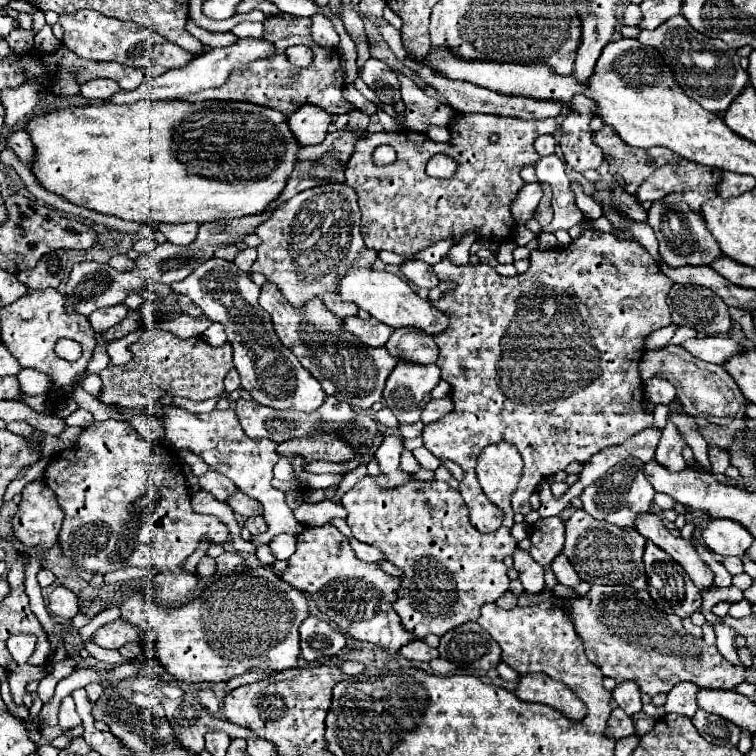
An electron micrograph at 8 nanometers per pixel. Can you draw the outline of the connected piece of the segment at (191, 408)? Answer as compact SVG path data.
M223 392L222 394L220 394L220 396L216 396L214 398L211 398L210 400L206 400L203 402L195 402L187 398L174 397L172 403L177 407L185 409L191 413L205 413L214 410L216 408L216 402L220 398L227 397L229 397L229 394L226 392Z

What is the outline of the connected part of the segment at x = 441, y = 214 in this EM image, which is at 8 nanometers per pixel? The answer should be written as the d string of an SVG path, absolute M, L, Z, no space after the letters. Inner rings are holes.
M458 114L450 124L454 144L438 144L424 134L410 134L410 130L398 134L378 132L358 140L344 174L346 184L358 194L362 210L360 230L366 246L378 252L390 250L402 256L414 256L444 238L460 242L464 232L472 228L478 228L480 238L510 240L508 236L512 236L514 228L510 204L524 186L520 170L540 158L534 150L536 136L554 134L556 128L554 118L526 122L490 114ZM490 134L496 134L500 140L492 144L488 140ZM382 144L396 150L396 160L388 166L376 166L372 160L372 152ZM436 154L446 154L456 160L458 168L450 178L432 178L424 172L428 160Z

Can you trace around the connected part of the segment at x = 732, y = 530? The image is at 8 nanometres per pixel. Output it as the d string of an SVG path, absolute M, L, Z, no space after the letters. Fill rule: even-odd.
M712 520L702 530L702 540L708 550L720 556L742 556L750 544L752 534L732 520Z

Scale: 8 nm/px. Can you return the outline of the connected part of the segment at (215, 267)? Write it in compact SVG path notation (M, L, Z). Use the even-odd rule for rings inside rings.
M212 258L192 270L182 282L176 282L174 292L186 294L212 320L224 324L228 342L234 348L234 368L242 378L242 388L262 406L276 410L314 412L326 398L320 382L298 362L292 350L280 346L272 328L272 320L258 304L260 286L250 280L250 274L240 272L234 262Z

